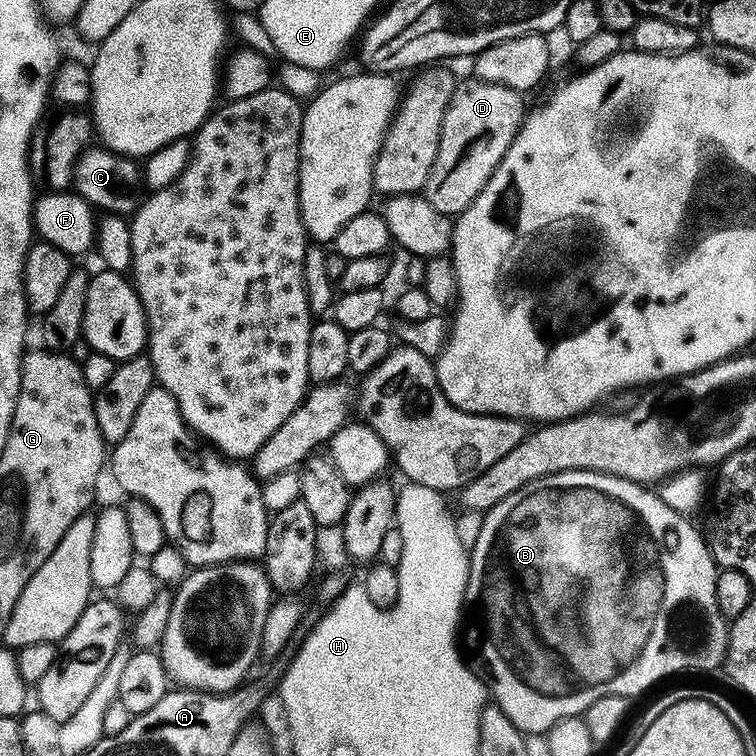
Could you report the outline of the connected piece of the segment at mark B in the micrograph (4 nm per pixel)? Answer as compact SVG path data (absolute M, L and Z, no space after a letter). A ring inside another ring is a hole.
M570 470L523 484L514 490L514 494L489 508L483 517L482 530L478 530L468 562L466 604L469 609L472 607L472 624L476 627L476 645L472 648L470 667L484 681L487 695L500 707L502 714L518 726L520 732L547 734L562 718L581 715L590 702L603 696L618 694L635 698L651 684L675 672L712 672L719 664L721 667L725 663L730 624L721 616L716 605L714 586L718 565L708 551L701 529L697 525L696 529L685 513L666 506L666 502L651 487L601 472Z

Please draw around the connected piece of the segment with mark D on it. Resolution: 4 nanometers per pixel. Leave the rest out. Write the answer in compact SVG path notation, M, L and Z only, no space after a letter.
M469 78L457 87L442 118L438 158L434 158L430 178L426 178L422 189L424 199L434 206L434 210L455 218L468 209L474 198L478 198L524 123L524 100L521 93L506 86L475 78Z

